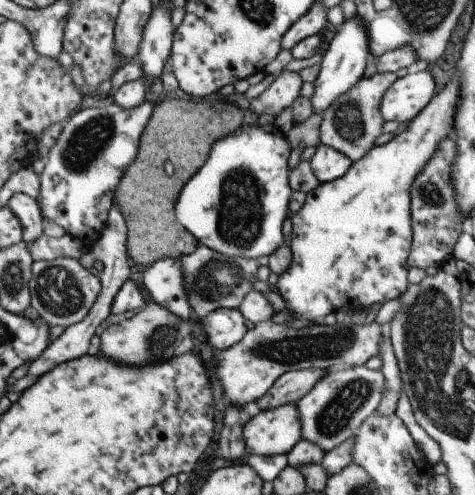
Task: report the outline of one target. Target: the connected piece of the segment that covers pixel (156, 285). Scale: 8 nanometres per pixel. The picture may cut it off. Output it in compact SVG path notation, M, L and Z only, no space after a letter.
M161 258L146 266L141 286L157 305L167 308L180 320L189 320L190 305L183 285L179 259Z

